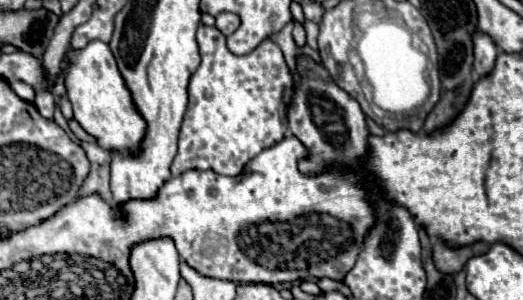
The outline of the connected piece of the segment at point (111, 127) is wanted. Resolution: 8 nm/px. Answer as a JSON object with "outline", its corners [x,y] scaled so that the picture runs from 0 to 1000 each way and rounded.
{"outline":[[[172,133],[161,160],[134,160],[122,187],[119,253],[126,327],[141,360],[149,413],[187,460],[187,480],[203,500],[218,493],[226,507],[260,507],[279,447],[279,407],[252,347],[252,320],[226,240],[207,147],[195,133]]]}

